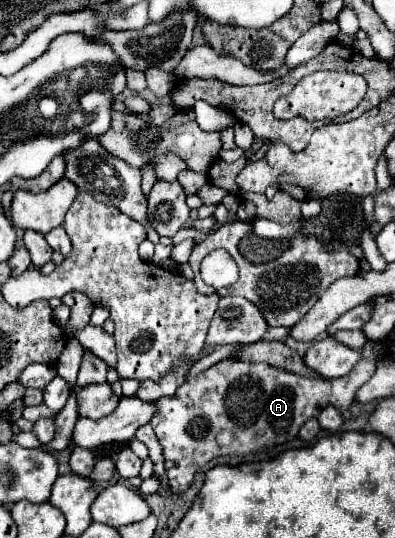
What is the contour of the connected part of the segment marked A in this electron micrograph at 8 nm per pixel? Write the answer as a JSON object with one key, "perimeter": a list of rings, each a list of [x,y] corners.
{"perimeter":[[[225,359],[205,369],[201,375],[191,377],[179,387],[179,391],[173,397],[157,399],[155,403],[157,413],[151,419],[151,427],[163,447],[165,471],[169,477],[171,491],[173,493],[187,491],[193,481],[193,475],[213,457],[249,455],[253,451],[261,451],[263,447],[273,447],[273,445],[295,439],[299,433],[299,427],[307,419],[317,417],[319,411],[327,405],[333,405],[343,413],[353,403],[355,391],[365,381],[369,381],[373,373],[375,373],[375,361],[369,361],[369,359],[361,359],[349,375],[339,377],[339,379],[305,379],[295,373],[271,367],[267,363]]]}

